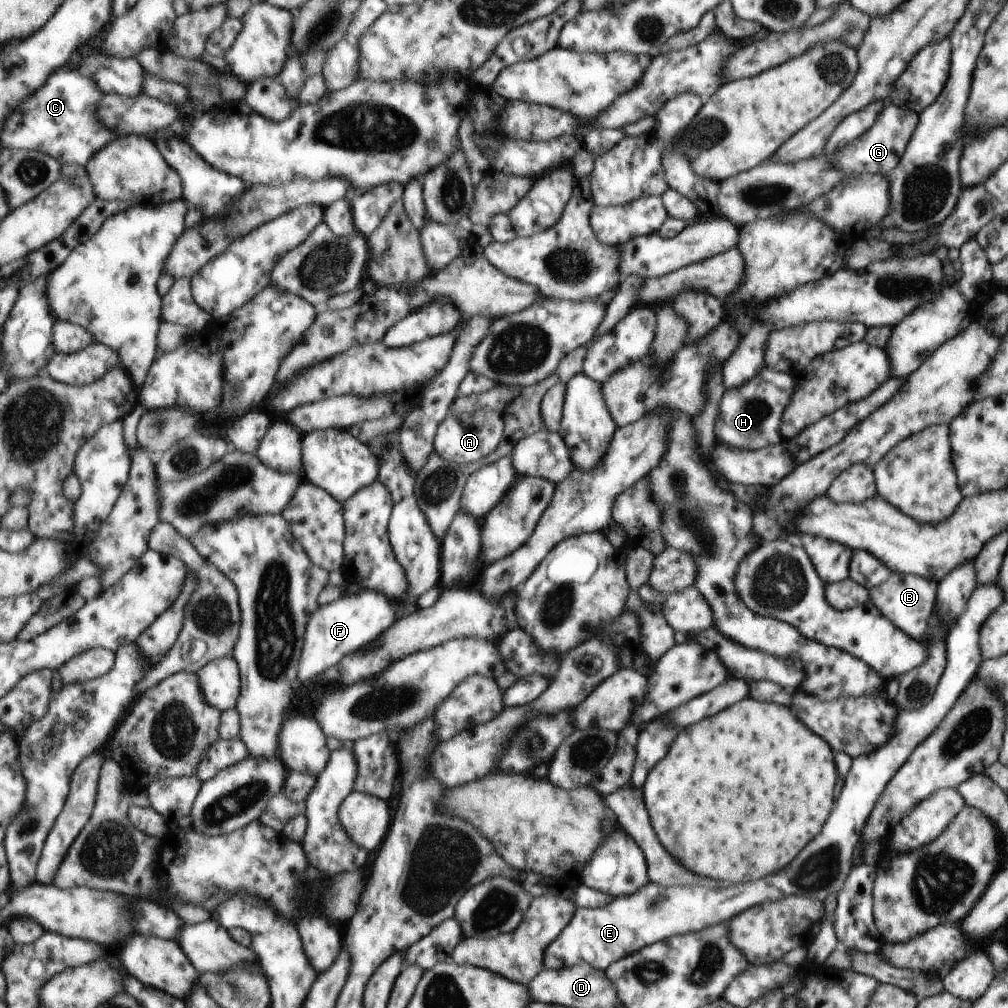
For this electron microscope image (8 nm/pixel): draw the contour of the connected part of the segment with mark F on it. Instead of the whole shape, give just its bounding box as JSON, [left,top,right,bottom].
[299,588,397,682]

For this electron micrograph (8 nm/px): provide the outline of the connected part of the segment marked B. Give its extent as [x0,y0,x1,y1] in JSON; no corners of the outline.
[868,573,937,640]

